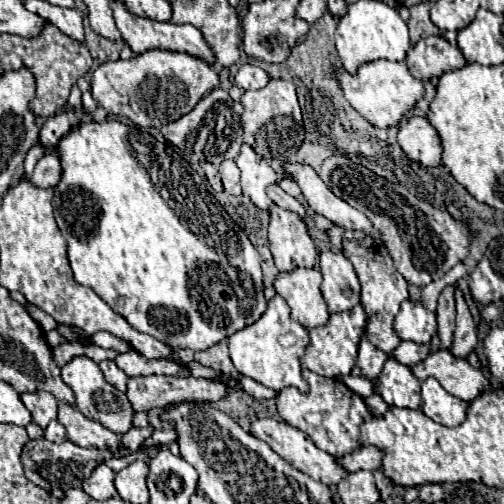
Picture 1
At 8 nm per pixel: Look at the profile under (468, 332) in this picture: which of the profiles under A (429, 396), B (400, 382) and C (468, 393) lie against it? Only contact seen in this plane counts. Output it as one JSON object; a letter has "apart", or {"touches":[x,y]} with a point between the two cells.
{"A":"apart","B":"apart","C":{"touches":[456,355]}}

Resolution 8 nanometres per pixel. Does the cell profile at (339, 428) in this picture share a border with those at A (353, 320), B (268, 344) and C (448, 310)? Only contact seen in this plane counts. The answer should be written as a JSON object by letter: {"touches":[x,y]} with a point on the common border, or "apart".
{"A":{"touches":[319,374]},"B":{"touches":[297,387]},"C":"apart"}

